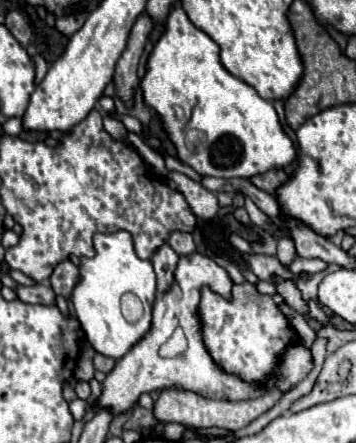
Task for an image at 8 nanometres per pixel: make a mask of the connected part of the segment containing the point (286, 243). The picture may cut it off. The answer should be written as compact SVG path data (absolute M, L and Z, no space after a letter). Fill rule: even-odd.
M277 235L279 239L279 245L277 245L277 259L281 263L291 263L297 253L295 253L295 245L293 245L293 239L291 237L283 237L283 235Z

